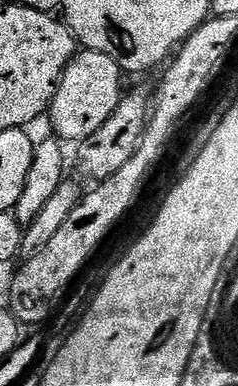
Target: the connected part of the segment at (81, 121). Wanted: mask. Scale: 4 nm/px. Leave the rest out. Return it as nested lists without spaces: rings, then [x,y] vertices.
[[[82,49],[74,54],[63,72],[61,82],[47,111],[47,119],[53,125],[52,133],[66,143],[80,144],[87,136],[99,132],[115,112],[123,97],[123,71],[111,56],[103,52]]]

